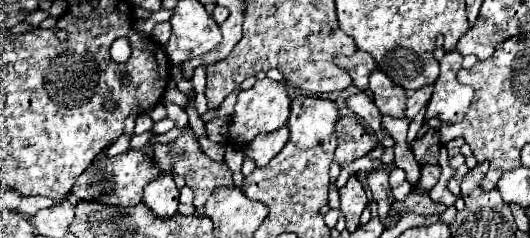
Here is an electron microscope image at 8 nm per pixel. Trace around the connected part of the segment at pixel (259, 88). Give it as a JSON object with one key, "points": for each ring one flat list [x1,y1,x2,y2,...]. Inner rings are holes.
{"points":[[260,79,256,85,248,91,238,93,238,103,234,107,234,113,230,117,230,143,234,145,248,145,258,133,272,133,286,125,290,115,290,97,282,83,272,79]]}

